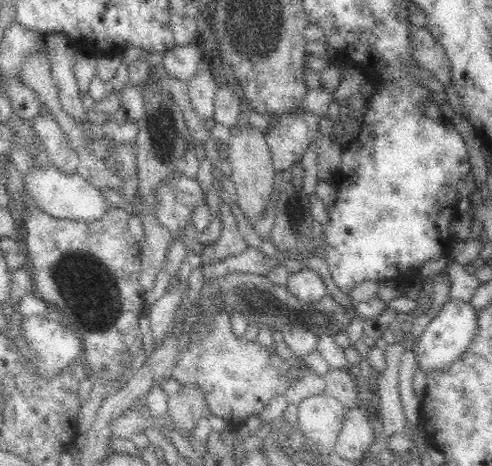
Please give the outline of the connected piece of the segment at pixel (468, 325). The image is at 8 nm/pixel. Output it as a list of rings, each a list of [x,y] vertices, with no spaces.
[[[446,301],[444,303],[441,313],[428,324],[419,340],[412,346],[417,357],[417,364],[422,366],[426,374],[434,368],[450,364],[452,360],[460,359],[460,354],[470,344],[472,335],[476,331],[476,314],[475,308],[472,308],[468,302]]]

